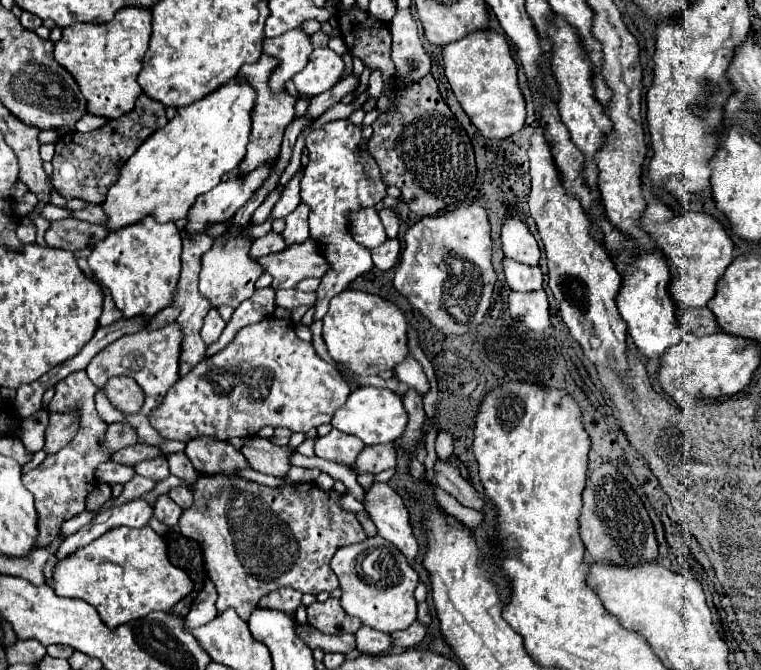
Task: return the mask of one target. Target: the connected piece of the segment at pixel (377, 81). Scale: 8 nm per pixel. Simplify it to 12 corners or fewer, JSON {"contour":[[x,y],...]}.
{"contour":[[379,70],[369,76],[369,96],[379,98],[383,78]]}

